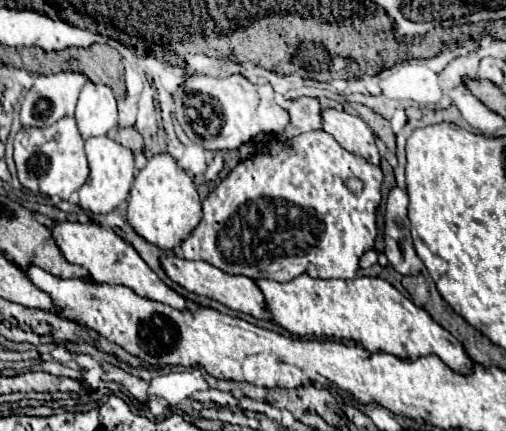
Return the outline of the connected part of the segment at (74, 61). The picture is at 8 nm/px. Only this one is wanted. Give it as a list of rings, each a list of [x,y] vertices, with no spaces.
[[[95,43],[87,49],[83,47],[69,47],[63,51],[43,51],[41,47],[27,47],[21,51],[21,57],[25,61],[25,69],[31,73],[41,73],[41,75],[51,75],[51,73],[59,73],[59,71],[77,71],[83,73],[88,80],[93,81],[95,84],[105,83],[107,87],[111,87],[115,91],[117,97],[121,97],[121,93],[125,95],[125,83],[123,79],[123,59],[121,55],[109,47],[109,45],[101,45]]]

